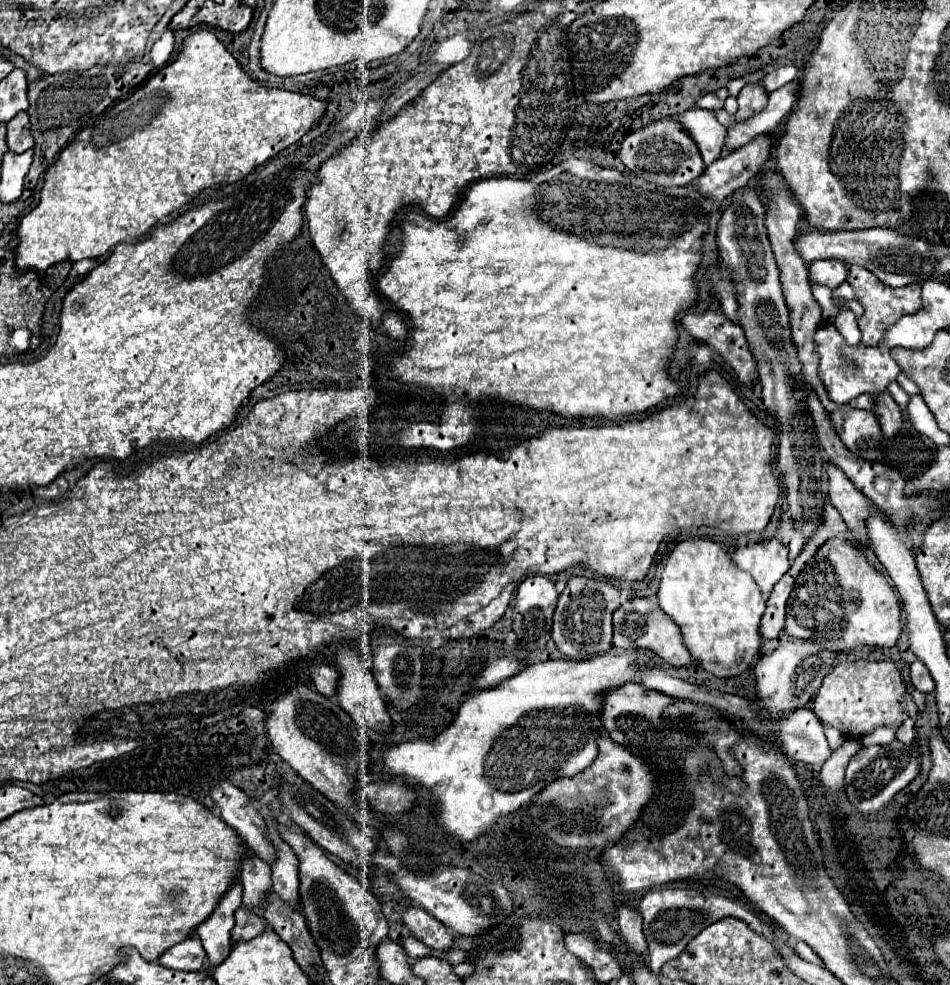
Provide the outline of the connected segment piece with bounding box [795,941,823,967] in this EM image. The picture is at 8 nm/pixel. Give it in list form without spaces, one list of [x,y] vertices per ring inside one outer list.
[[[797,941],[797,943],[795,943],[795,953],[797,953],[801,959],[805,959],[805,961],[809,961],[809,963],[815,963],[815,965],[823,967],[823,961],[819,959],[819,955],[817,955],[817,953],[807,945],[807,943]]]

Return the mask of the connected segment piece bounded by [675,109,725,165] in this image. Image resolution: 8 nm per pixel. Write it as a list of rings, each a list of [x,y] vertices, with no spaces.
[[[687,109],[685,113],[677,115],[675,121],[697,143],[705,165],[709,165],[717,157],[721,157],[721,137],[725,135],[725,127],[715,119],[713,111],[709,111],[709,109]]]

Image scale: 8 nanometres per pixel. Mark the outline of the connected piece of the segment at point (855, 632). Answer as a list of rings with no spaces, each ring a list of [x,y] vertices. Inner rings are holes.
[[[831,539],[799,573],[785,619],[785,633],[795,639],[813,639],[825,649],[849,651],[855,645],[893,647],[901,635],[901,607],[885,577],[869,563],[865,549]]]

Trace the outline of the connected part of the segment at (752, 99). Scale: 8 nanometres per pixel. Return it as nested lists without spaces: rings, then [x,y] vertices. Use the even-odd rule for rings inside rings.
[[[761,81],[757,83],[747,83],[739,97],[737,97],[737,103],[739,103],[739,111],[735,113],[735,117],[749,117],[749,113],[757,113],[757,109],[763,109],[765,107],[765,101],[767,101],[767,91],[765,87],[761,85]]]

